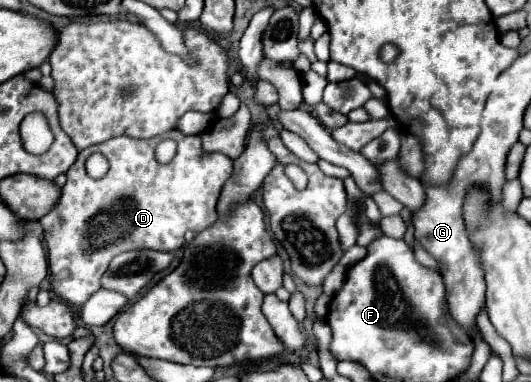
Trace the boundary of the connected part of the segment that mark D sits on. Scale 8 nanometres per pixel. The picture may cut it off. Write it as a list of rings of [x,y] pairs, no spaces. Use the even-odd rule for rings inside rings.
[[[172,130],[168,134],[150,138],[150,140],[136,140],[128,136],[112,138],[108,142],[90,146],[78,154],[78,160],[66,172],[68,180],[62,188],[60,202],[38,222],[42,226],[42,240],[48,252],[48,266],[50,266],[50,290],[56,298],[64,300],[72,306],[82,306],[90,294],[100,290],[100,278],[108,270],[108,264],[114,256],[128,252],[128,250],[160,250],[160,252],[174,252],[184,244],[186,230],[200,232],[212,226],[218,218],[216,204],[224,182],[232,176],[232,158],[220,152],[202,154],[200,136],[182,134],[180,130]],[[162,140],[176,140],[178,150],[176,156],[168,164],[160,164],[154,158],[154,148]],[[94,152],[102,152],[110,164],[106,176],[94,180],[86,174],[86,158]]]

